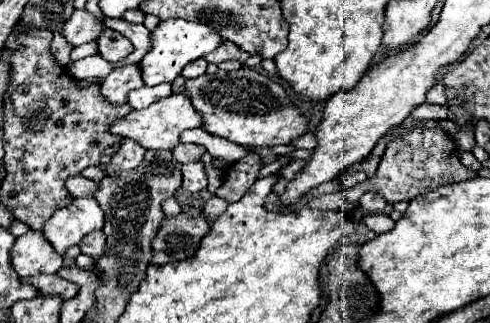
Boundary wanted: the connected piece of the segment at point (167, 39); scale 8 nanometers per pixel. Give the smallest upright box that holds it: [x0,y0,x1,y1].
[139,19,223,87]

